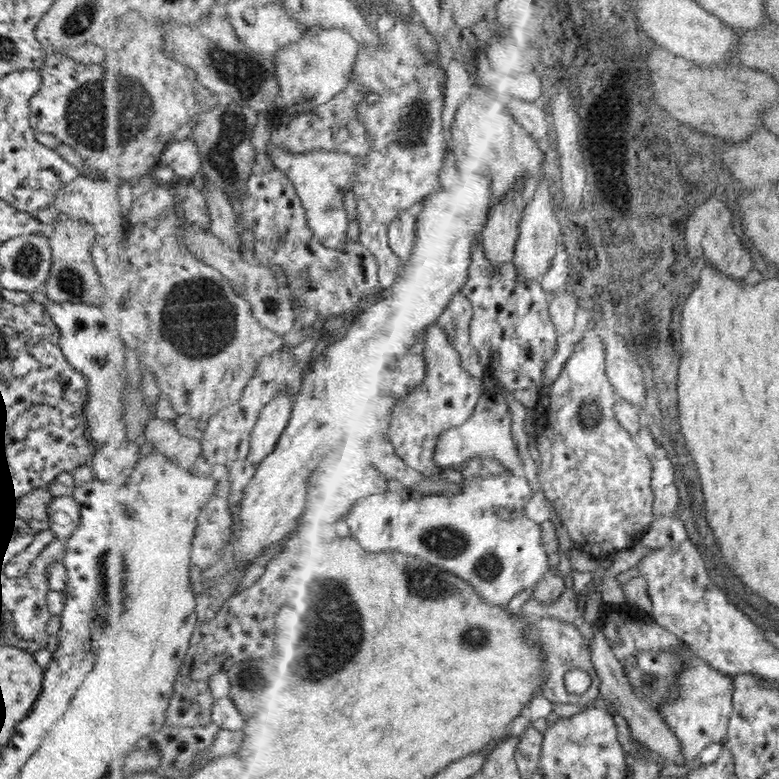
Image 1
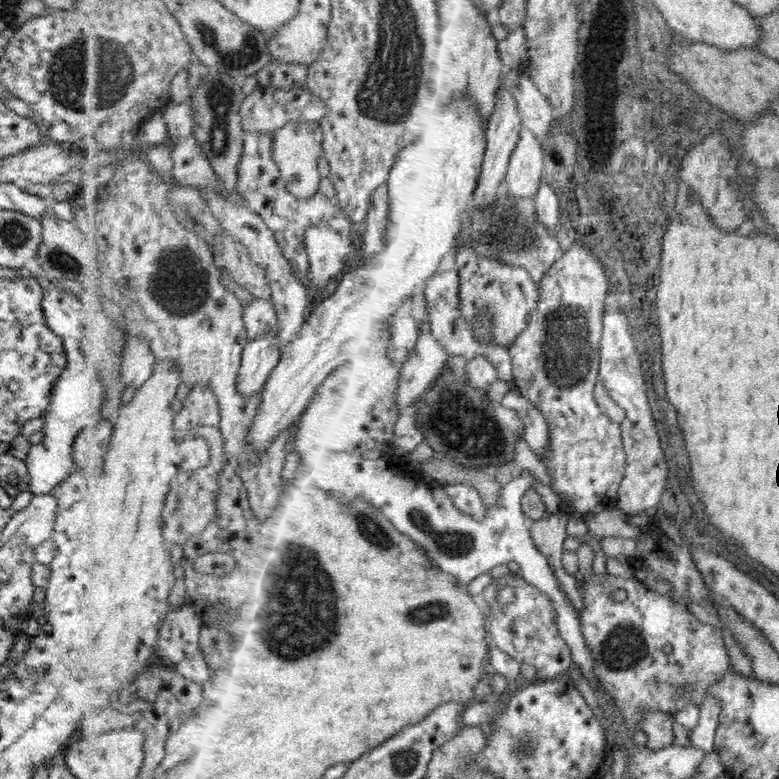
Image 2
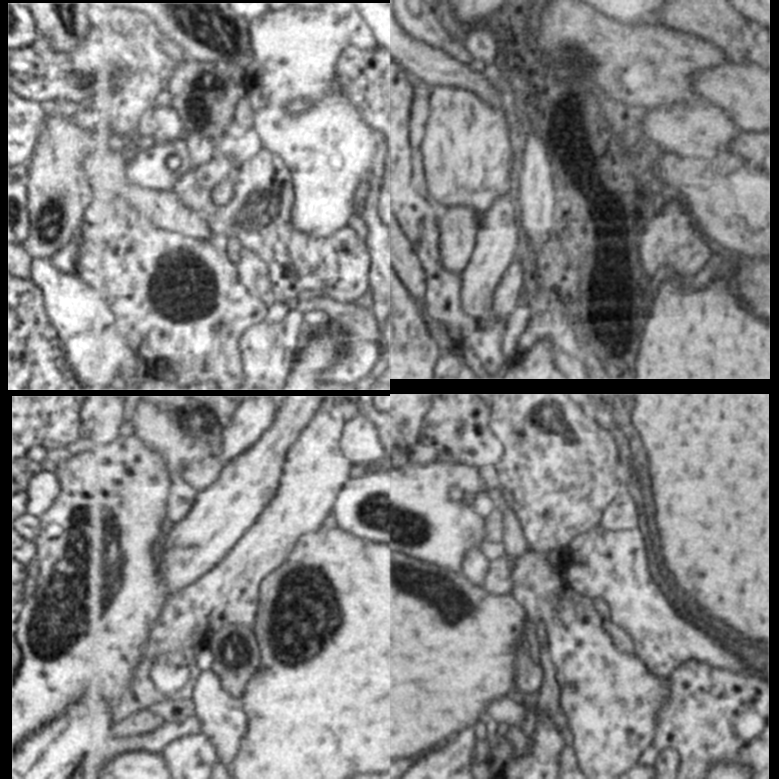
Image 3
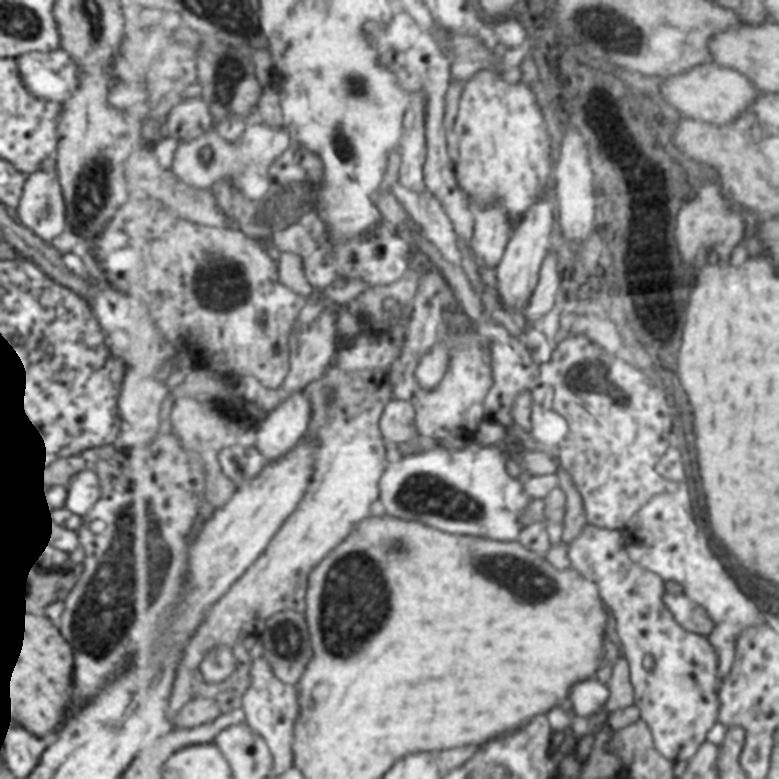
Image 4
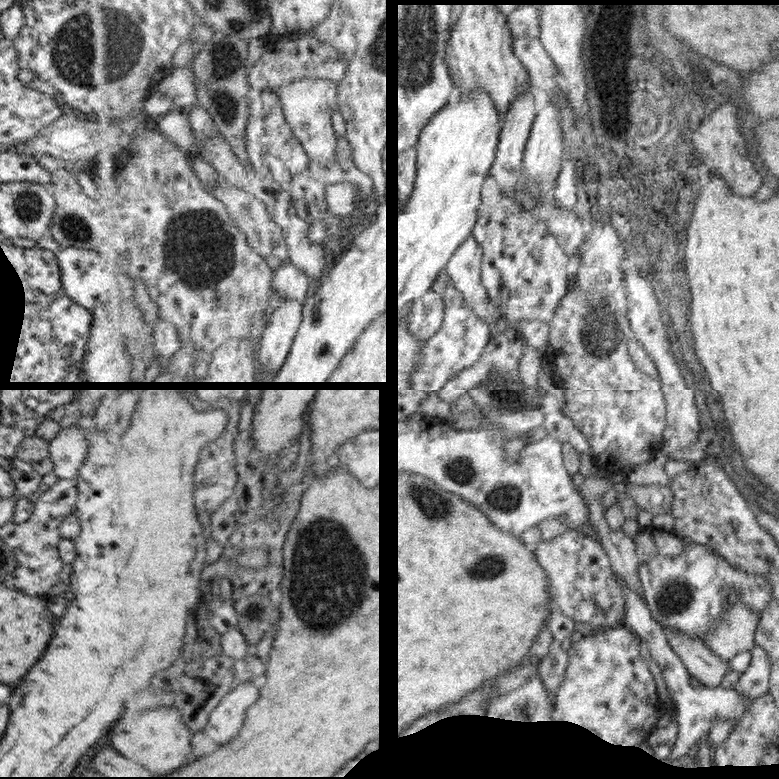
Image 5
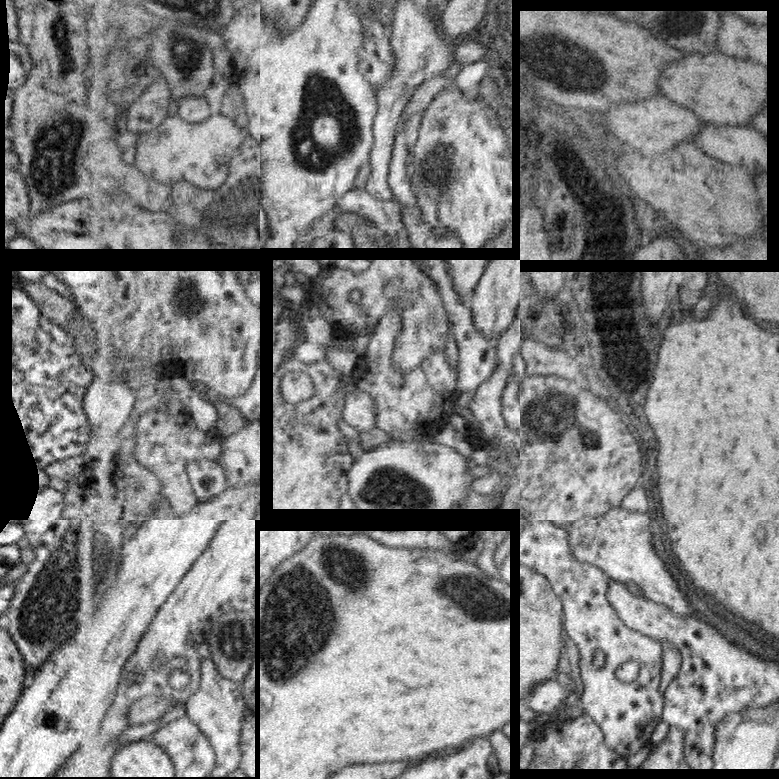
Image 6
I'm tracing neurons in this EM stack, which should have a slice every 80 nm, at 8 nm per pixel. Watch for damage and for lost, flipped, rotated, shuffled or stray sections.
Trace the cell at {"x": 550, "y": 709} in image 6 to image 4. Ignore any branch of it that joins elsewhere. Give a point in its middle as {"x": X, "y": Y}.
{"x": 588, "y": 698}

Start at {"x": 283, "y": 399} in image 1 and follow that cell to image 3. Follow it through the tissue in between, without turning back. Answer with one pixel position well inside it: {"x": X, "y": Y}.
{"x": 252, "y": 420}

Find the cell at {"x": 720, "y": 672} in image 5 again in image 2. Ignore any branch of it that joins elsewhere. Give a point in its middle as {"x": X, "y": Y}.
{"x": 659, "y": 727}

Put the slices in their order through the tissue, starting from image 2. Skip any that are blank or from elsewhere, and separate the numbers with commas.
2, 5, 1, 3, 4, 6

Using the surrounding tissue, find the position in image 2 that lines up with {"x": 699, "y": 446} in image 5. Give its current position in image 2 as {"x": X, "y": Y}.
{"x": 657, "y": 502}

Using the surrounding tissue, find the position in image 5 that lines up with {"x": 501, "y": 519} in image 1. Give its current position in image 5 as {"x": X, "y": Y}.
{"x": 518, "y": 442}

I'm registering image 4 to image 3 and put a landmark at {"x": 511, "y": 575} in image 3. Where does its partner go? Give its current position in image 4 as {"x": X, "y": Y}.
{"x": 578, "y": 553}

